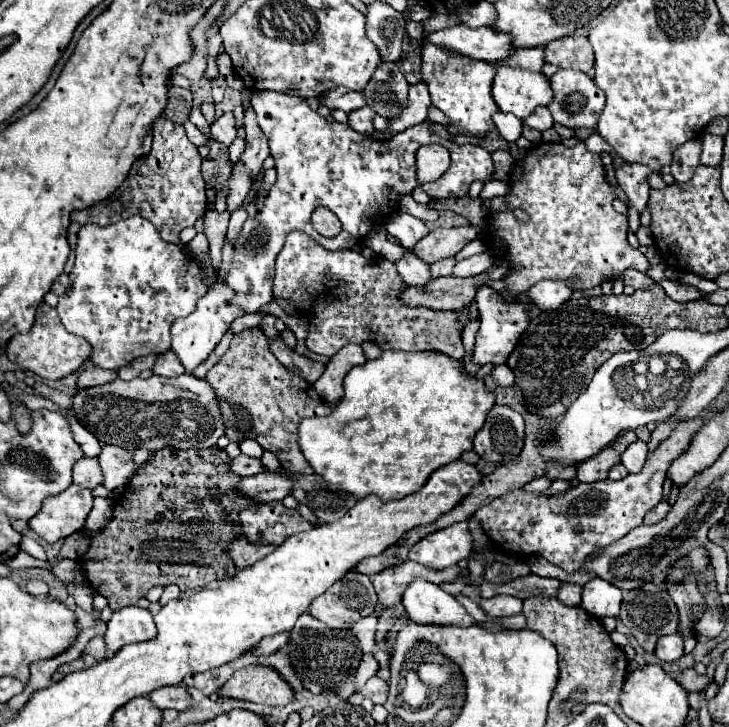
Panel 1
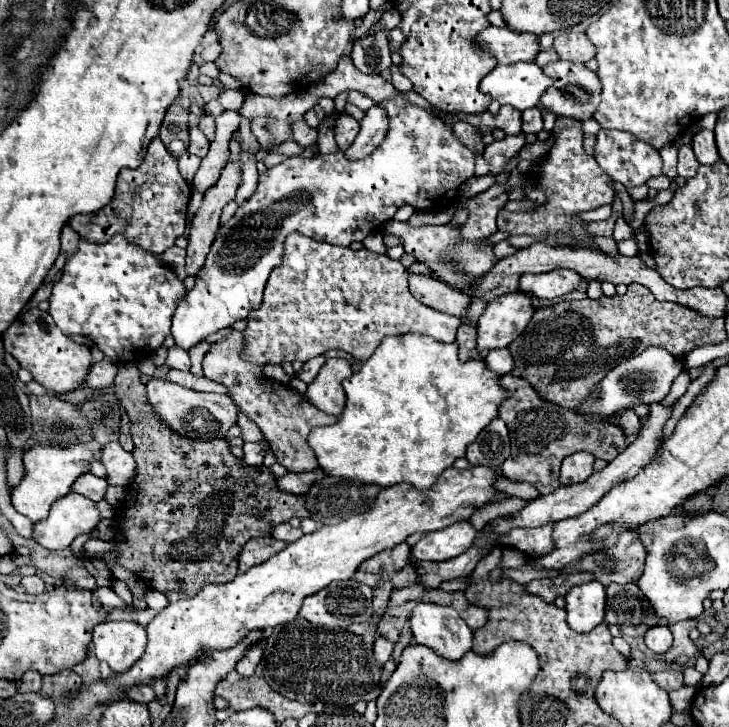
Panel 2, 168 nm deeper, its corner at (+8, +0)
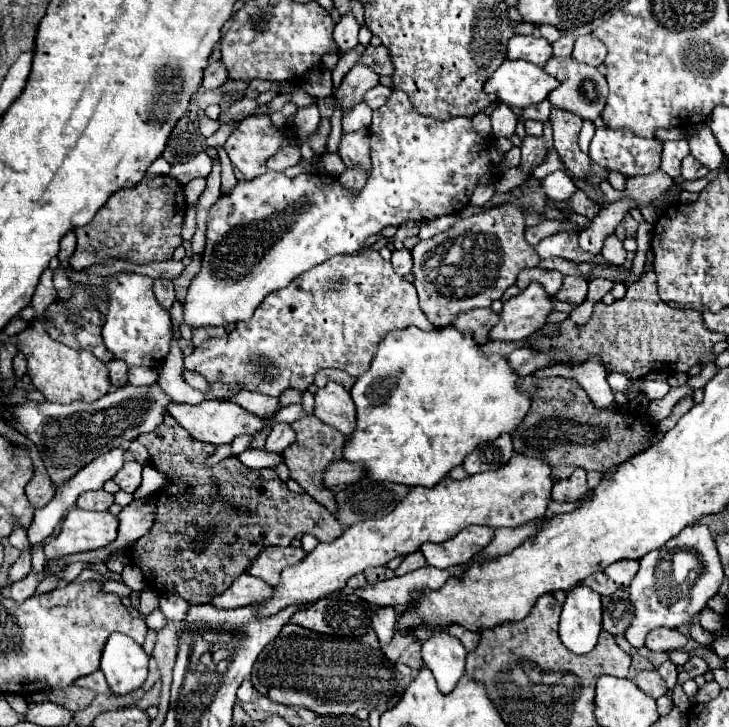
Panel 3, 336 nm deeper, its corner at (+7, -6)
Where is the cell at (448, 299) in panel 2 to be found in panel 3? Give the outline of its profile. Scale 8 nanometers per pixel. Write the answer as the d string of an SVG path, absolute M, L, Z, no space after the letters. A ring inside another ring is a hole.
M476 308L460 314L454 326L462 332L472 332L478 344L486 344L490 342L490 330L498 320L500 316L492 308Z

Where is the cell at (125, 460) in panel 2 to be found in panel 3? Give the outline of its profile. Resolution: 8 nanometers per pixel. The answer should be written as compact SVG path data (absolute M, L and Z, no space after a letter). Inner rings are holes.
M126 462L124 468L114 476L114 482L124 490L134 494L142 482L142 464L138 462Z

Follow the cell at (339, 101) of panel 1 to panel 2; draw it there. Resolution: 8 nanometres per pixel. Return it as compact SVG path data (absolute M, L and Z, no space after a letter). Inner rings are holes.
M355 90L347 92L347 102L351 102L351 104L359 106L361 110L369 110L369 108L375 104L371 98L367 98L365 94L361 94L361 92L355 92Z

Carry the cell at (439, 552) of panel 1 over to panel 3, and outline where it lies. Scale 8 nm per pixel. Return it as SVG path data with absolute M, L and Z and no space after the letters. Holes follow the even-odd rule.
M468 526L458 536L454 536L448 542L442 544L424 544L420 550L428 564L434 568L448 568L448 566L460 566L472 560L478 550L484 550L488 542L492 542L492 528L488 526Z

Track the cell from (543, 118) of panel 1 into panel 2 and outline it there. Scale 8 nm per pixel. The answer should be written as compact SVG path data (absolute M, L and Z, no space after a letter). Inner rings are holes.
M537 106L525 110L525 112L523 112L523 132L525 132L525 134L537 134L541 128L543 128L541 110L539 110Z

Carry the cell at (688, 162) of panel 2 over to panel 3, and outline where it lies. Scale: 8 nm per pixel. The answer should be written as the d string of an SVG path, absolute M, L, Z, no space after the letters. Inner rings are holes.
M686 156L682 162L682 178L684 180L696 180L696 178L704 178L710 170L706 166L702 166L694 156Z

